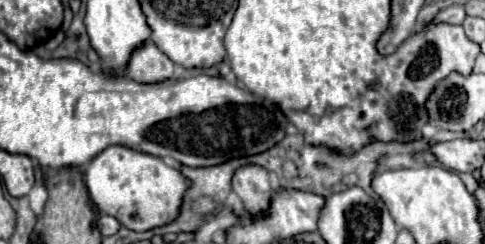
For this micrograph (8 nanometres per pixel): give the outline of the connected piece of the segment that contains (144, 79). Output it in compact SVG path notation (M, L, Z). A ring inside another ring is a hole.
M146 40L142 48L132 54L128 76L140 84L158 84L174 76L174 62L158 50L152 40Z

